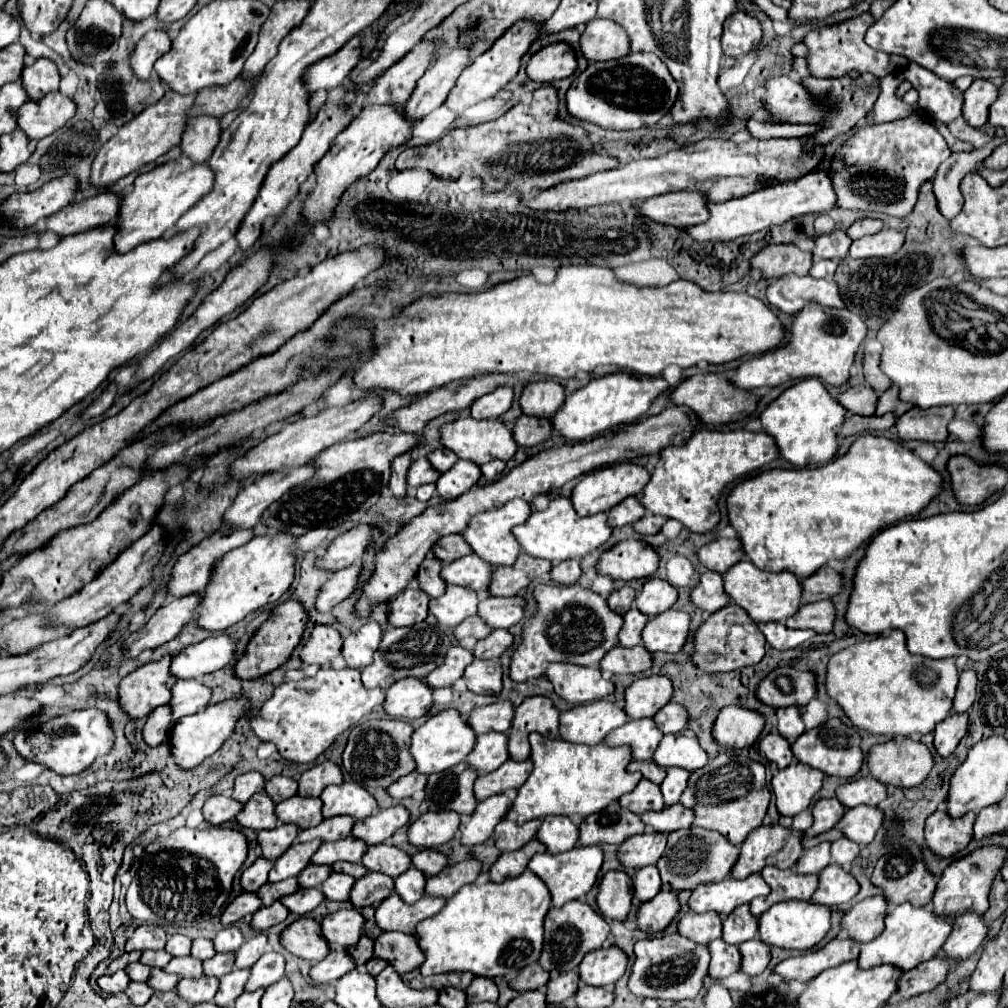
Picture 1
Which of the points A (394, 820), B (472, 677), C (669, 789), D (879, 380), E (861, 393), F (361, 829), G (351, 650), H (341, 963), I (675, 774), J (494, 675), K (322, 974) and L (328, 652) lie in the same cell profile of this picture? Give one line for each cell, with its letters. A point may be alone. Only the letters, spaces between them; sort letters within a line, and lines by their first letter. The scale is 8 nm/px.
A F
B J
C I
D
E
G
H K
L

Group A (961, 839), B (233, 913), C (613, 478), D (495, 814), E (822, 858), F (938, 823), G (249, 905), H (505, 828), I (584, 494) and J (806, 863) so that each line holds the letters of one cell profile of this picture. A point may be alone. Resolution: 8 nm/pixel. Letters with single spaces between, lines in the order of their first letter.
A F
B G
C I
D
E J
H

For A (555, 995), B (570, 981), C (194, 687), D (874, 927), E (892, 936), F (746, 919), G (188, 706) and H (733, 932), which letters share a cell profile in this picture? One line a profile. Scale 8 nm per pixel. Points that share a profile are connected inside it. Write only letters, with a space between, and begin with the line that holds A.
A B
C G
D
E
F H

